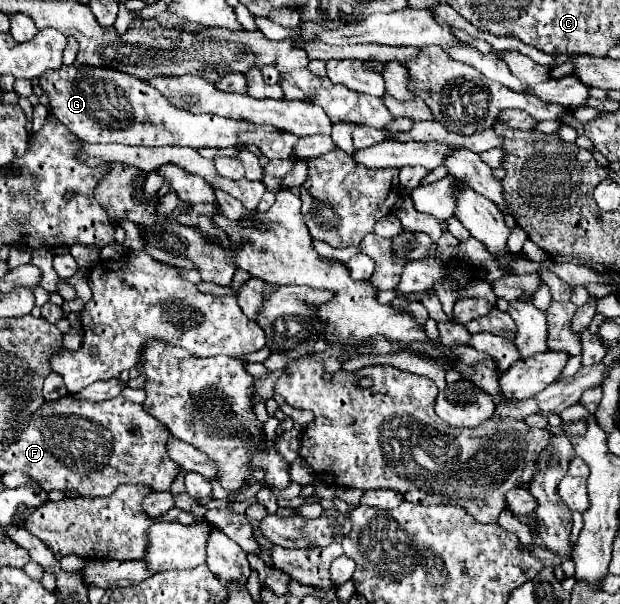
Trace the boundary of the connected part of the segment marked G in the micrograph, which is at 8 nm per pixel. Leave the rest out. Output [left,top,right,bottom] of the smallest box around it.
[37,66,297,160]

